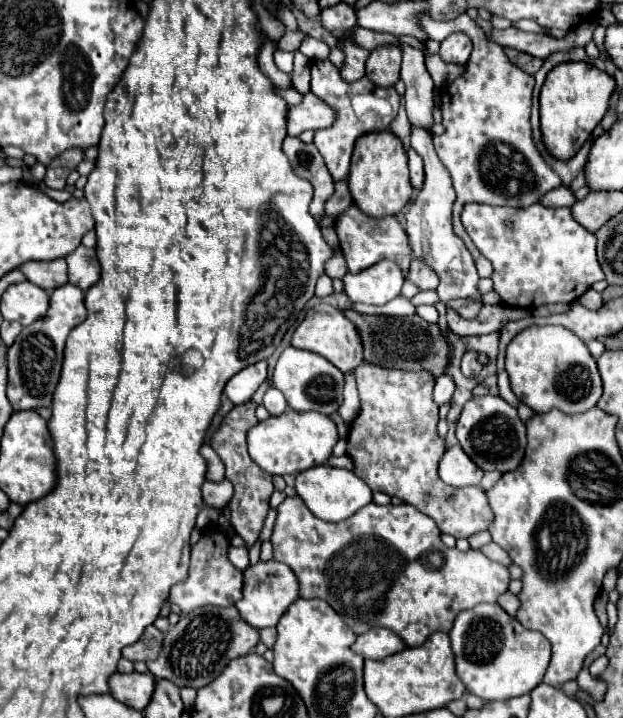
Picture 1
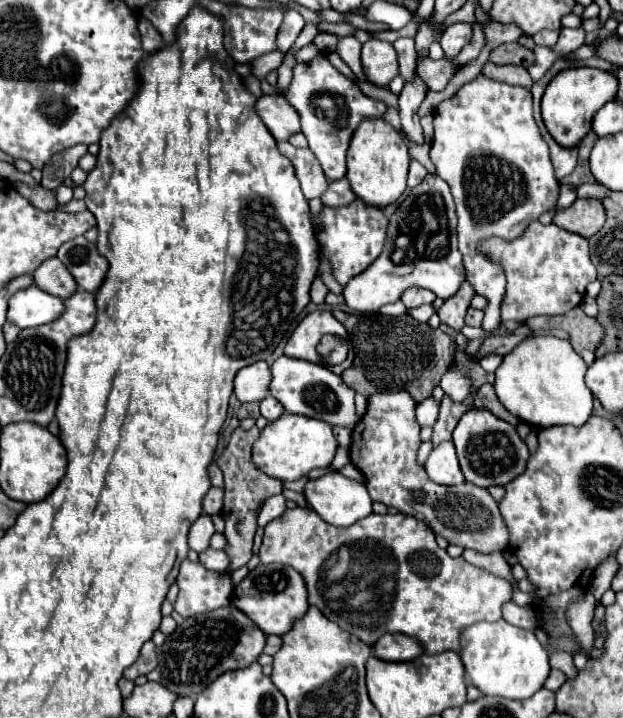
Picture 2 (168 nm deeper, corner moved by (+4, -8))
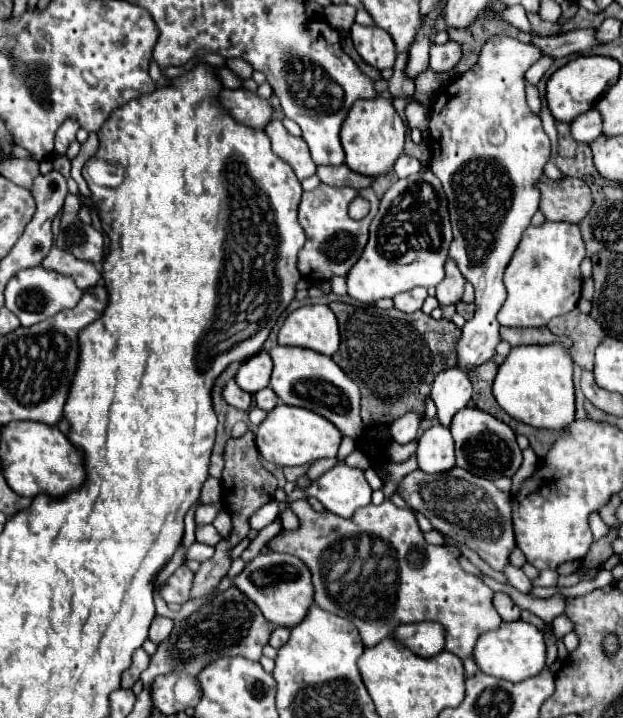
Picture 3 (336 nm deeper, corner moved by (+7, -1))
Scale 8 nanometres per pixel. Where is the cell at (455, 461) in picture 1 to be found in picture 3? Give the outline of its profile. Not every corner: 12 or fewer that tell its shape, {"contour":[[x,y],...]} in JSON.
{"contour":[[446,426],[418,440],[418,466],[428,474],[454,468]]}

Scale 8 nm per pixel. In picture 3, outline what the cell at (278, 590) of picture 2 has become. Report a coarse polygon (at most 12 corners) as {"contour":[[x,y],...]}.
{"contour":[[258,554],[232,580],[276,626],[306,616],[312,580],[292,554]]}

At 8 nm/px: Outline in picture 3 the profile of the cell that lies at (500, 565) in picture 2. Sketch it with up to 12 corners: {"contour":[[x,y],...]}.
{"contour":[[504,566],[502,574],[508,582],[528,594],[530,580],[516,566]]}

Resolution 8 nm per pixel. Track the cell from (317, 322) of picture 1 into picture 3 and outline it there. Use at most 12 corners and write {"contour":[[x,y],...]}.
{"contour":[[322,304],[294,310],[280,346],[332,356],[340,346],[334,312]]}

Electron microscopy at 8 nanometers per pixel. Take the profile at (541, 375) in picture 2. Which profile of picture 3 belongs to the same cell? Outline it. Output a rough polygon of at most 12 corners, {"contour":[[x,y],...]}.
{"contour":[[516,346],[494,380],[516,420],[560,430],[574,420],[564,346]]}

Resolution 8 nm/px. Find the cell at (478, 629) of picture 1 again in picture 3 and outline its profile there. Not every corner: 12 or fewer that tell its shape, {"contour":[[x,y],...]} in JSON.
{"contour":[[524,620],[480,634],[484,674],[524,682],[546,668],[542,632]]}

